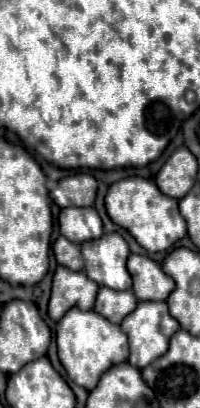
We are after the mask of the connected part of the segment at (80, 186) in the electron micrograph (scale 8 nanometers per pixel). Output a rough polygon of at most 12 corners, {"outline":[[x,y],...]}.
{"outline":[[90,174],[58,180],[50,192],[56,206],[92,206],[96,180]]}

